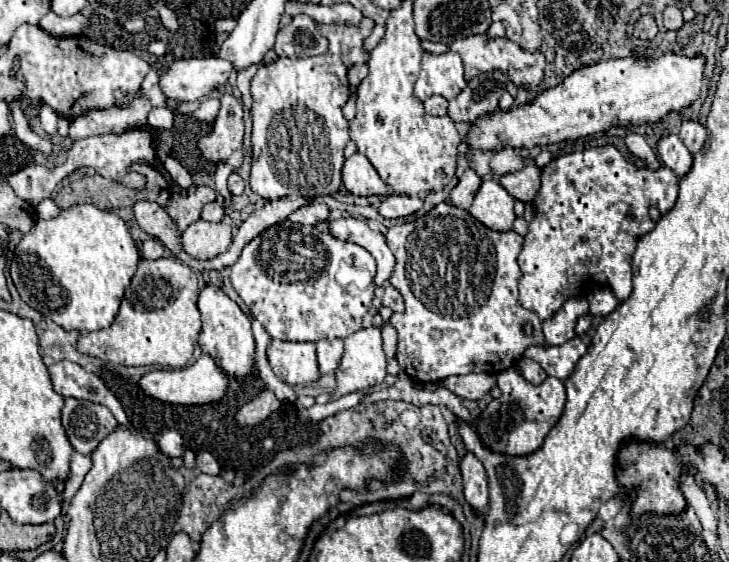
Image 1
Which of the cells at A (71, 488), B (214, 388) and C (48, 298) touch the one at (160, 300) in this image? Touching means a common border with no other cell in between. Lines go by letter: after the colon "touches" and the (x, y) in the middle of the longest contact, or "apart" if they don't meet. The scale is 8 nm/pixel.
A: apart
B: touches (172, 368)
C: touches (119, 304)

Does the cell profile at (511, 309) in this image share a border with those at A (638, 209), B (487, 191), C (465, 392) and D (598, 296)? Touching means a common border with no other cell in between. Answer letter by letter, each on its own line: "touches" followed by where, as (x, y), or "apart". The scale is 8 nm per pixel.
A: touches (518, 281)
B: touches (485, 224)
C: touches (468, 373)
D: apart

